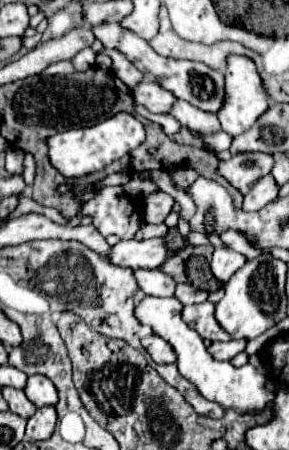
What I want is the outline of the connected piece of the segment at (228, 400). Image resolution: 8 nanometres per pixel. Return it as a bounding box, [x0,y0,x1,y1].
[135,296,273,412]

